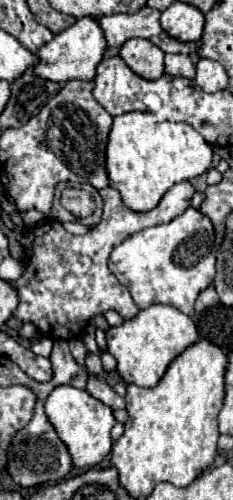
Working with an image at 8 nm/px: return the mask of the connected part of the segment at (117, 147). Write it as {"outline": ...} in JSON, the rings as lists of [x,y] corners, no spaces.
{"outline":[[[123,113],[113,117],[113,127],[109,131],[109,141],[107,141],[107,151],[105,151],[105,163],[107,163],[107,175],[111,181],[111,187],[115,187],[121,195],[121,201],[127,209],[143,213],[151,211],[159,199],[175,185],[185,179],[195,179],[197,175],[205,173],[211,167],[211,145],[187,123],[155,123],[151,113]]]}

